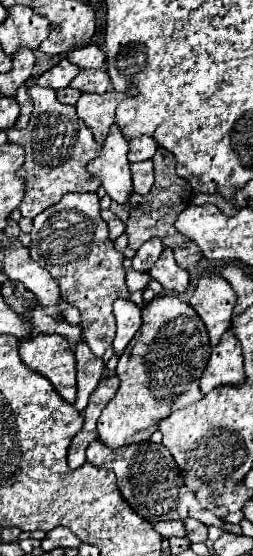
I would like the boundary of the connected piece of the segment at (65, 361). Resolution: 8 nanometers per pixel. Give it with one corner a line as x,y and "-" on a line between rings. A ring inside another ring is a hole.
36,335
20,343
20,359
44,375
64,401
76,401
76,363
66,337

